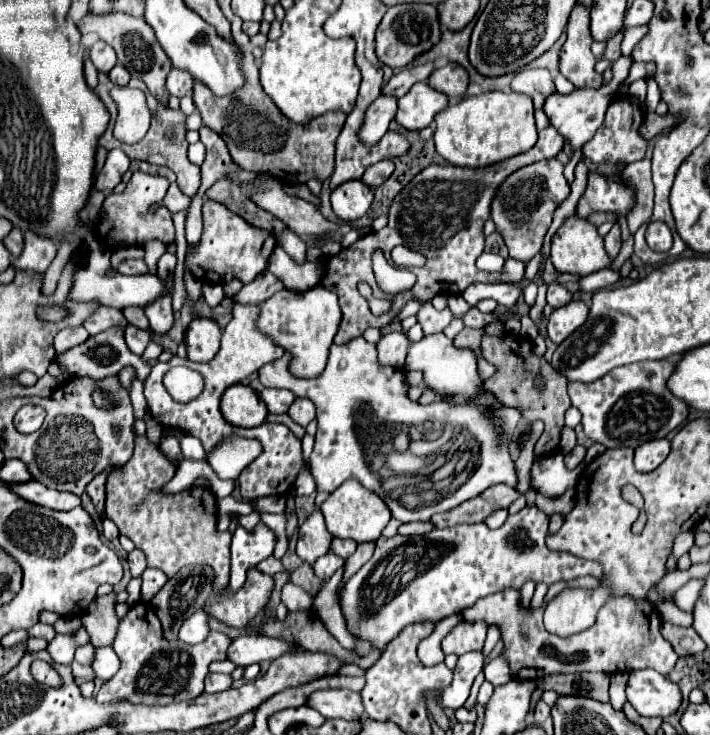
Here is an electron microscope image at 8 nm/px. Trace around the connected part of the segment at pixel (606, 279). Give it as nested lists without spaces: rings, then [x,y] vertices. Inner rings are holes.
[[[605,268],[605,270],[601,270],[601,272],[583,276],[583,278],[579,280],[579,290],[581,290],[581,292],[595,292],[595,290],[601,290],[601,288],[607,288],[607,286],[615,284],[617,280],[621,280],[621,276],[619,276],[617,272],[613,272],[611,268]]]

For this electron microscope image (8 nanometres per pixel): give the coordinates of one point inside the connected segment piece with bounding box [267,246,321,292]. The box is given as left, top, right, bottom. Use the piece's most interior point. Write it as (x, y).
(298, 277)

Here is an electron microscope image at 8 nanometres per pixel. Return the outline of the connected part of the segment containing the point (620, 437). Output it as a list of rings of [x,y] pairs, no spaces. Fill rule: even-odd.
[[[635,362],[613,368],[613,372],[591,384],[569,384],[571,404],[583,414],[581,424],[585,434],[605,448],[637,448],[647,440],[665,438],[683,424],[689,414],[689,406],[665,388],[665,380],[671,376],[671,370],[671,362]]]

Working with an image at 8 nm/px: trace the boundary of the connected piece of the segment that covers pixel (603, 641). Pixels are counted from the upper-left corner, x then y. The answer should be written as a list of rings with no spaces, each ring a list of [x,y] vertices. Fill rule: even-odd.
[[[505,590],[477,600],[471,608],[461,612],[467,622],[483,620],[501,628],[505,642],[505,654],[513,678],[541,678],[545,674],[559,672],[633,672],[653,668],[659,674],[669,674],[679,660],[673,646],[661,636],[661,620],[655,606],[649,600],[637,600],[631,596],[611,596],[599,610],[597,622],[579,634],[569,638],[555,636],[543,626],[543,608],[529,612],[519,608],[519,592]]]

